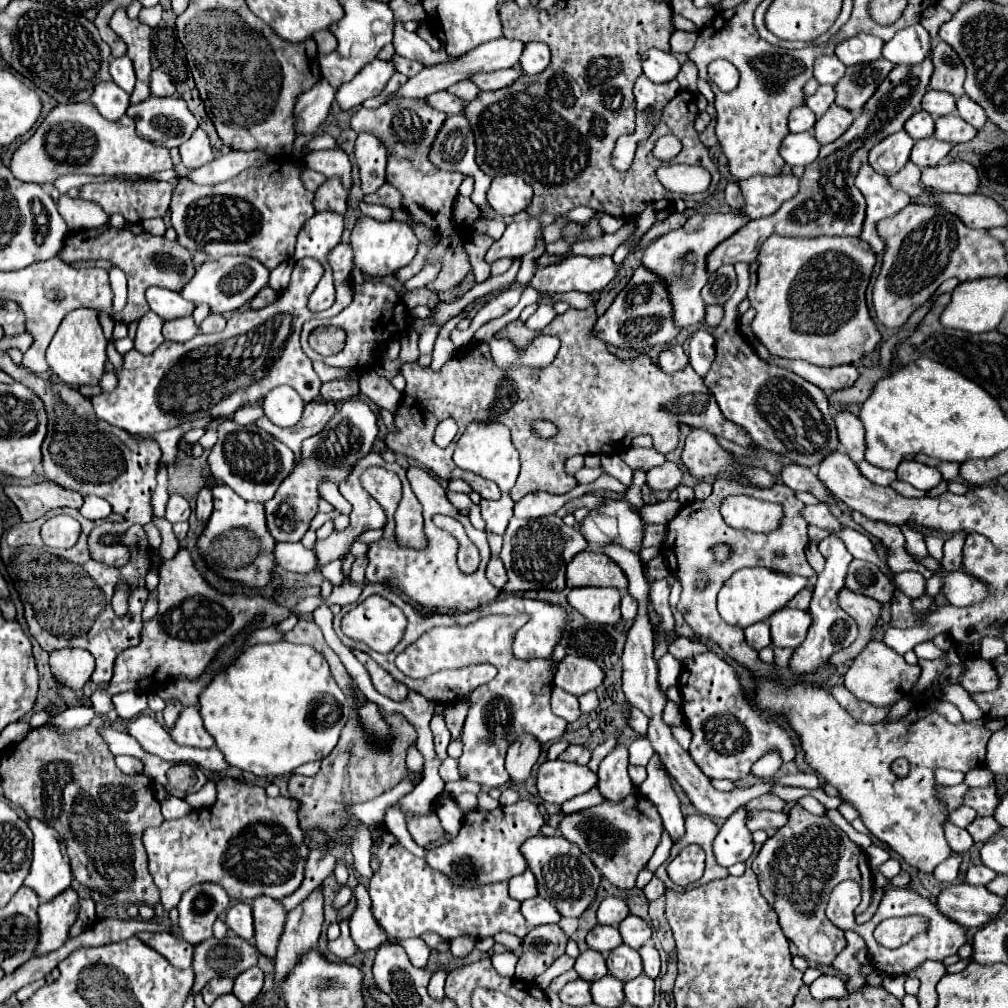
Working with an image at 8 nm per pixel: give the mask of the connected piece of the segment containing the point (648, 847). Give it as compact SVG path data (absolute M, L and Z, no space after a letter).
M630 796L620 804L602 802L584 812L564 816L560 822L560 832L566 840L574 842L594 862L594 866L598 866L610 884L616 888L632 888L636 884L638 872L652 858L660 842L662 820L650 800L644 796Z

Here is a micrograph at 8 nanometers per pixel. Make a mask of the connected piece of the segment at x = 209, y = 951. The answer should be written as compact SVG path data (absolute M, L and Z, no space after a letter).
M228 932L222 940L208 938L194 950L194 994L198 994L208 980L216 976L230 976L236 978L236 974L242 974L244 970L256 966L258 962L258 950L242 940L240 936Z

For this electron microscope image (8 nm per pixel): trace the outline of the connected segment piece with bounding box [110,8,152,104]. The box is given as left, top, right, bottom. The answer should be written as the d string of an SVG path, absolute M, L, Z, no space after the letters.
M120 8L114 12L112 20L110 20L110 28L128 44L128 56L134 62L136 68L136 88L130 96L130 104L138 104L144 102L144 98L150 96L150 48L152 48L152 40L150 40L150 26L140 24L138 20L130 20L126 10Z

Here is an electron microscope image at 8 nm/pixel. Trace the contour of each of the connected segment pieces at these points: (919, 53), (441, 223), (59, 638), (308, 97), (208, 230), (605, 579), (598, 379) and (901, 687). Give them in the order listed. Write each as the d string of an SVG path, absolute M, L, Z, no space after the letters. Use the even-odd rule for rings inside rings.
M922 24L908 26L900 30L890 42L884 44L884 58L896 64L916 66L930 56L930 34L924 30Z
M394 98L388 104L378 106L378 108L361 107L354 112L354 116L350 120L350 126L354 132L374 134L388 148L386 182L392 184L396 190L400 190L402 208L408 212L408 216L414 222L428 226L436 234L434 242L418 246L418 254L416 254L414 262L404 266L404 270L396 272L396 278L400 282L406 282L414 274L418 274L428 262L440 260L442 268L440 268L436 280L426 284L426 288L434 294L452 290L456 284L460 284L464 280L464 276L470 270L468 254L464 250L464 244L470 236L470 230L462 230L462 226L456 224L454 214L452 214L454 198L458 194L458 186L460 186L464 176L460 172L454 172L454 170L452 172L450 170L438 170L436 166L432 166L432 162L428 162L428 150L432 148L432 142L436 140L436 134L438 134L440 126L444 124L444 118L448 118L448 116L444 112L438 112L432 106L428 106L426 100Z
M58 508L54 512L70 514L82 524L82 536L74 548L50 550L48 546L44 546L40 538L42 522L38 518L36 522L18 522L6 532L2 540L2 560L24 604L30 634L38 640L38 644L48 652L60 648L72 648L72 646L88 650L96 658L96 670L92 674L92 680L96 684L108 684L112 678L116 656L122 650L136 646L140 642L140 630L142 630L140 614L148 598L144 576L152 568L148 540L142 526L136 524L130 526L130 530L124 534L124 544L130 548L128 564L122 568L106 566L104 562L94 560L88 552L88 536L92 528L96 528L96 522L84 518L78 510L72 508ZM118 580L126 580L132 586L130 610L122 618L114 614L110 604Z
M320 78L320 82L316 82L316 86L306 90L304 94L300 94L296 98L296 106L294 106L296 134L318 132L318 126L326 120L334 98L336 98L336 88L332 88L326 78Z
M274 156L264 166L252 166L244 172L236 174L234 178L210 186L202 186L192 182L190 178L180 176L172 190L170 200L170 220L174 230L178 232L178 242L188 248L190 252L202 250L210 258L220 258L226 254L242 254L260 260L268 270L274 270L280 262L292 258L296 236L302 224L314 216L312 198L314 194L308 192L302 184L302 164L298 166L296 160L290 156Z
M584 550L576 554L576 558L568 564L566 572L566 584L570 588L576 586L612 586L620 592L626 592L628 578L624 578L624 572L620 572L620 566L612 562L602 552Z
M594 306L584 310L568 308L540 332L528 330L518 318L496 334L496 338L510 338L518 346L526 346L538 334L552 332L558 336L562 346L556 360L546 368L520 366L502 370L494 364L490 346L480 342L456 352L440 372L430 368L422 370L416 362L404 364L402 376L406 378L406 390L400 412L396 414L396 426L400 432L388 434L384 440L386 446L400 456L420 462L440 478L466 480L482 498L500 498L500 488L494 482L488 482L478 474L468 474L468 470L460 470L452 462L456 440L448 448L438 448L432 436L436 424L444 418L456 420L458 436L472 420L502 422L510 428L512 442L522 460L520 476L510 490L514 502L540 490L550 494L570 492L576 486L576 479L564 472L564 462L574 454L620 454L630 448L632 438L638 434L652 436L654 450L666 454L676 448L680 424L710 430L712 434L740 446L754 446L752 438L748 438L740 426L728 422L724 414L720 414L712 392L704 386L692 366L686 366L676 374L664 374L648 356L622 362L606 350L600 338L590 336L596 318ZM536 418L548 418L560 428L560 432L552 440L538 440L530 430Z
M870 642L858 658L850 664L846 676L844 676L844 686L862 702L868 702L872 706L880 708L890 708L894 706L900 698L912 692L920 678L920 666L910 666L900 654L896 654L890 646L884 642Z

